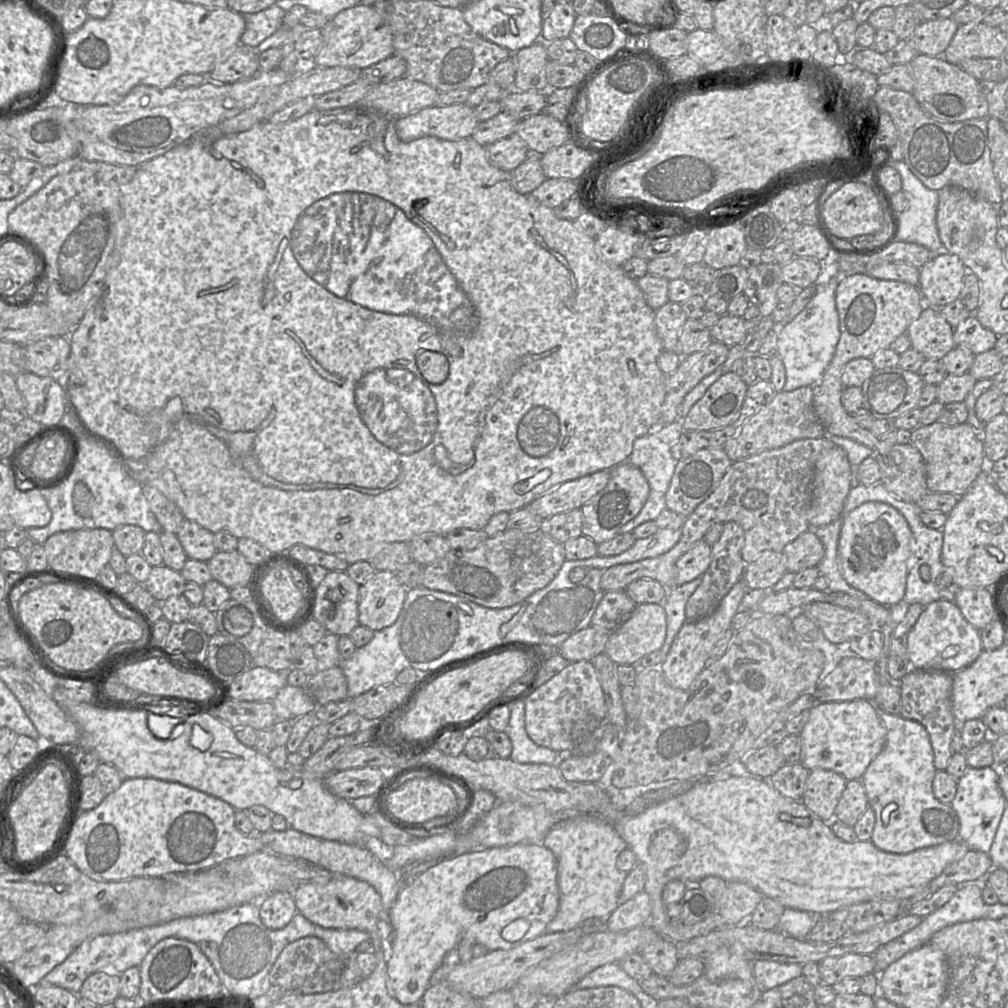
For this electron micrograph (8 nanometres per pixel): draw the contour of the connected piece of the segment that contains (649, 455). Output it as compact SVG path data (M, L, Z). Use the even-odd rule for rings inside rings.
M676 420L669 425L657 427L647 435L634 441L632 453L625 463L630 463L642 471L649 484L649 495L638 515L620 529L620 534L632 532L644 522L655 521L666 508L666 492L677 463L671 454L671 447L683 431L682 420Z

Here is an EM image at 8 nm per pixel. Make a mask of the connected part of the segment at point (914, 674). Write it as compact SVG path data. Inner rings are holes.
M914 669L900 680L900 716L922 724L928 732L936 770L945 770L953 755L951 741L959 725L951 710L953 675L941 670Z

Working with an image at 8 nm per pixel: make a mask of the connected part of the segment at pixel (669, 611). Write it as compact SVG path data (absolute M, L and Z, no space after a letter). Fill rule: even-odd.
M698 577L693 581L683 585L674 586L669 589L669 592L663 602L663 607L666 612L667 619L667 634L665 642L660 649L662 654L668 654L677 633L686 623L686 603L689 597L700 586L701 582L702 577Z

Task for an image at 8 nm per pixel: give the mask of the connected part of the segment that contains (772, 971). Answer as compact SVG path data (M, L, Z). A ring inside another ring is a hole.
M756 960L753 963L753 977L762 992L783 985L800 975L802 964L768 960Z

